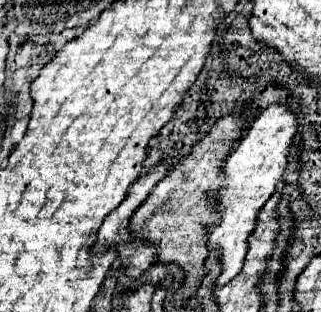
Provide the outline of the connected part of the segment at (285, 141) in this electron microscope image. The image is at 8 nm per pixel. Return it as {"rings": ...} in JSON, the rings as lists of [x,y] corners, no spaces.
{"rings":[[[275,102],[275,104],[267,106],[259,114],[259,118],[255,118],[255,122],[251,124],[249,132],[239,142],[237,150],[227,158],[227,162],[225,162],[227,176],[223,178],[227,182],[227,188],[219,190],[219,208],[221,208],[223,216],[221,216],[221,222],[209,226],[209,236],[207,236],[209,250],[219,250],[221,252],[221,276],[219,276],[215,288],[221,288],[223,284],[227,284],[241,270],[245,254],[247,254],[247,236],[251,236],[251,232],[255,230],[255,224],[257,224],[257,218],[259,218],[259,210],[269,200],[269,196],[275,192],[275,186],[279,184],[279,180],[281,180],[281,176],[283,176],[283,172],[287,168],[287,154],[289,154],[289,148],[293,144],[293,136],[297,134],[297,126],[299,126],[299,122],[291,114],[289,106]]]}

